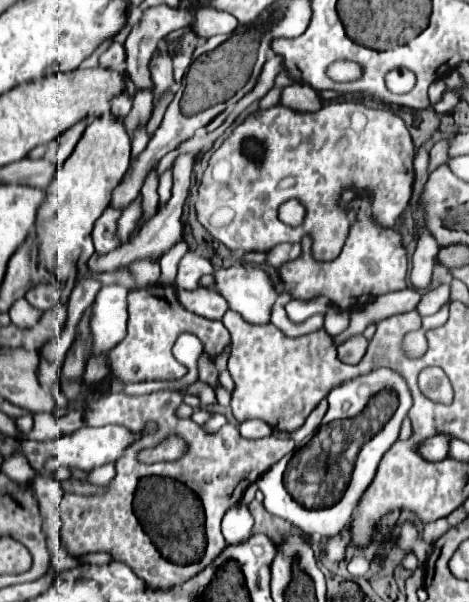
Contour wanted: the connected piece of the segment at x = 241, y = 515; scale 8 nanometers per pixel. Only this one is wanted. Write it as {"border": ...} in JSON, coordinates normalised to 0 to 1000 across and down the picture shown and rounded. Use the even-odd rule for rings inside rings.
{"border":[[[520,834],[486,844],[473,860],[473,887],[486,904],[507,904],[537,887],[537,854]]]}

